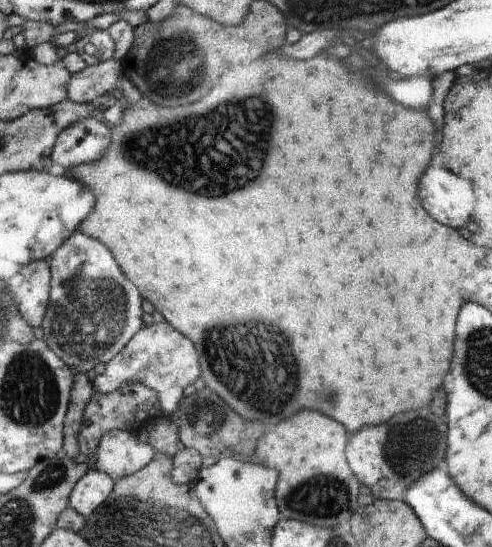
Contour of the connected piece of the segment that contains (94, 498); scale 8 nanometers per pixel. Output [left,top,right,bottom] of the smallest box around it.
[70,469,113,518]

